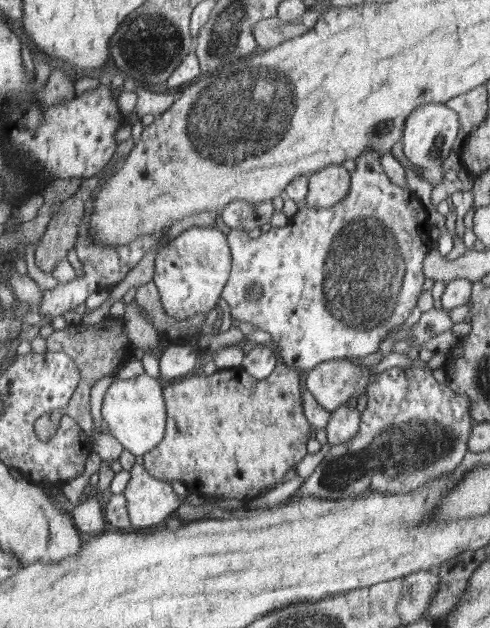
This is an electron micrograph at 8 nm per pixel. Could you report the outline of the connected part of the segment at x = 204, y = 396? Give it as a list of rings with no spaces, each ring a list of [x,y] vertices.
[[[278,362],[273,374],[266,379],[258,379],[250,375],[246,368],[236,366],[229,369],[217,370],[212,375],[196,374],[186,376],[180,380],[168,383],[165,388],[166,411],[169,412],[168,423],[165,428],[165,438],[153,448],[152,451],[144,455],[144,465],[146,470],[152,477],[158,480],[175,483],[188,490],[191,494],[198,498],[201,495],[218,495],[224,499],[232,499],[238,502],[252,500],[256,498],[256,494],[260,494],[262,490],[269,490],[270,487],[276,486],[278,482],[282,482],[284,474],[298,464],[304,456],[306,456],[306,442],[310,438],[310,423],[308,418],[304,416],[305,410],[302,410],[302,398],[300,398],[300,378],[298,378],[298,370],[286,364]]]

